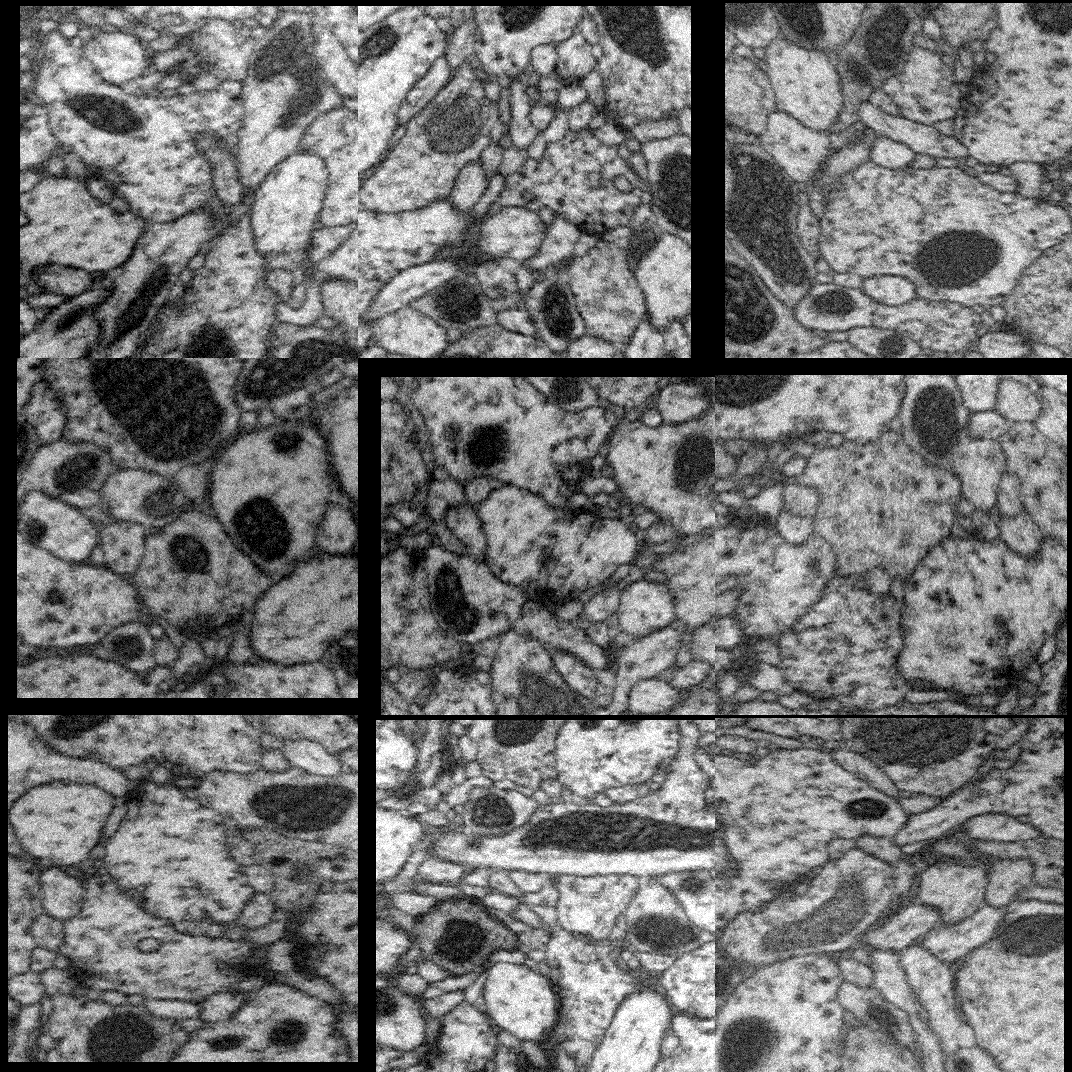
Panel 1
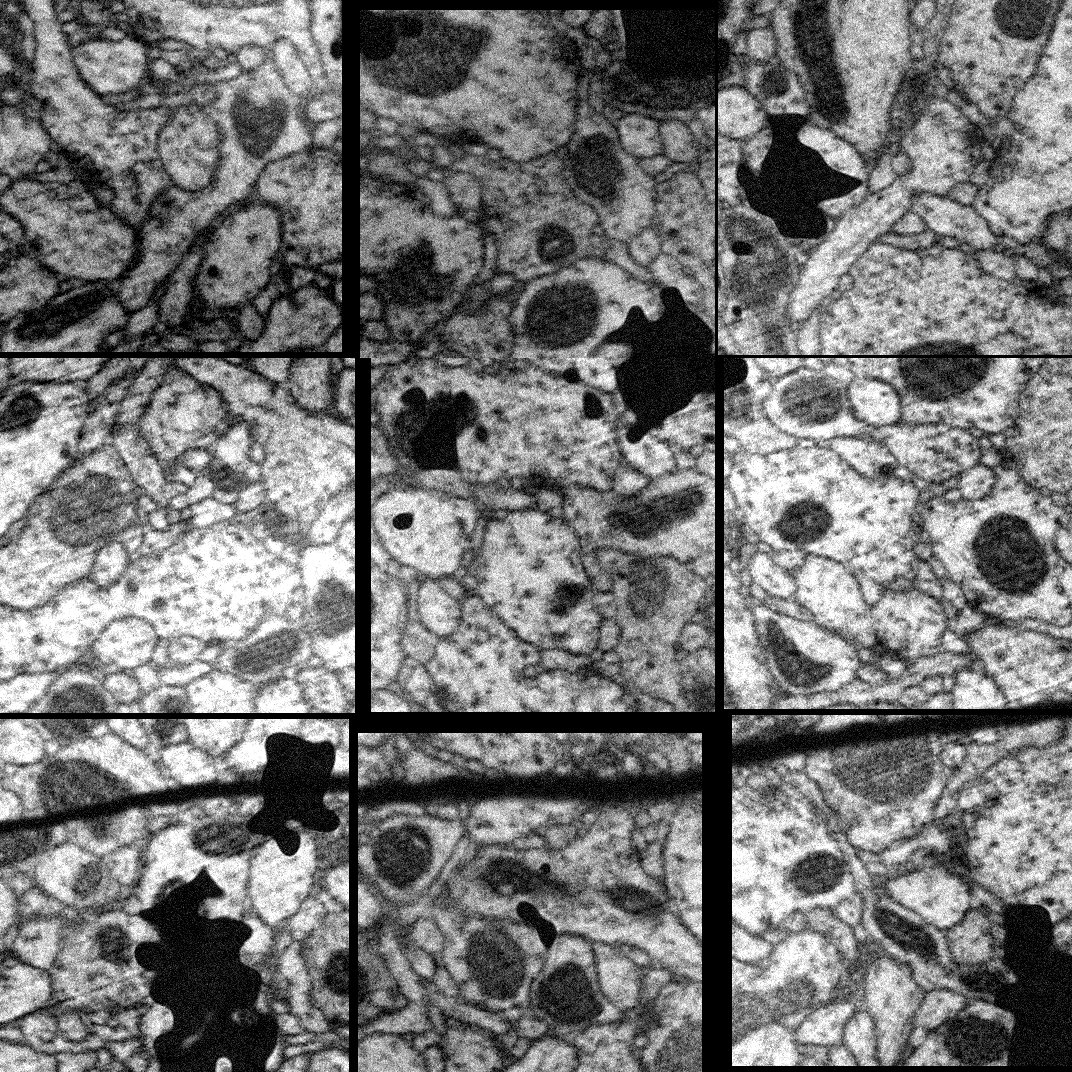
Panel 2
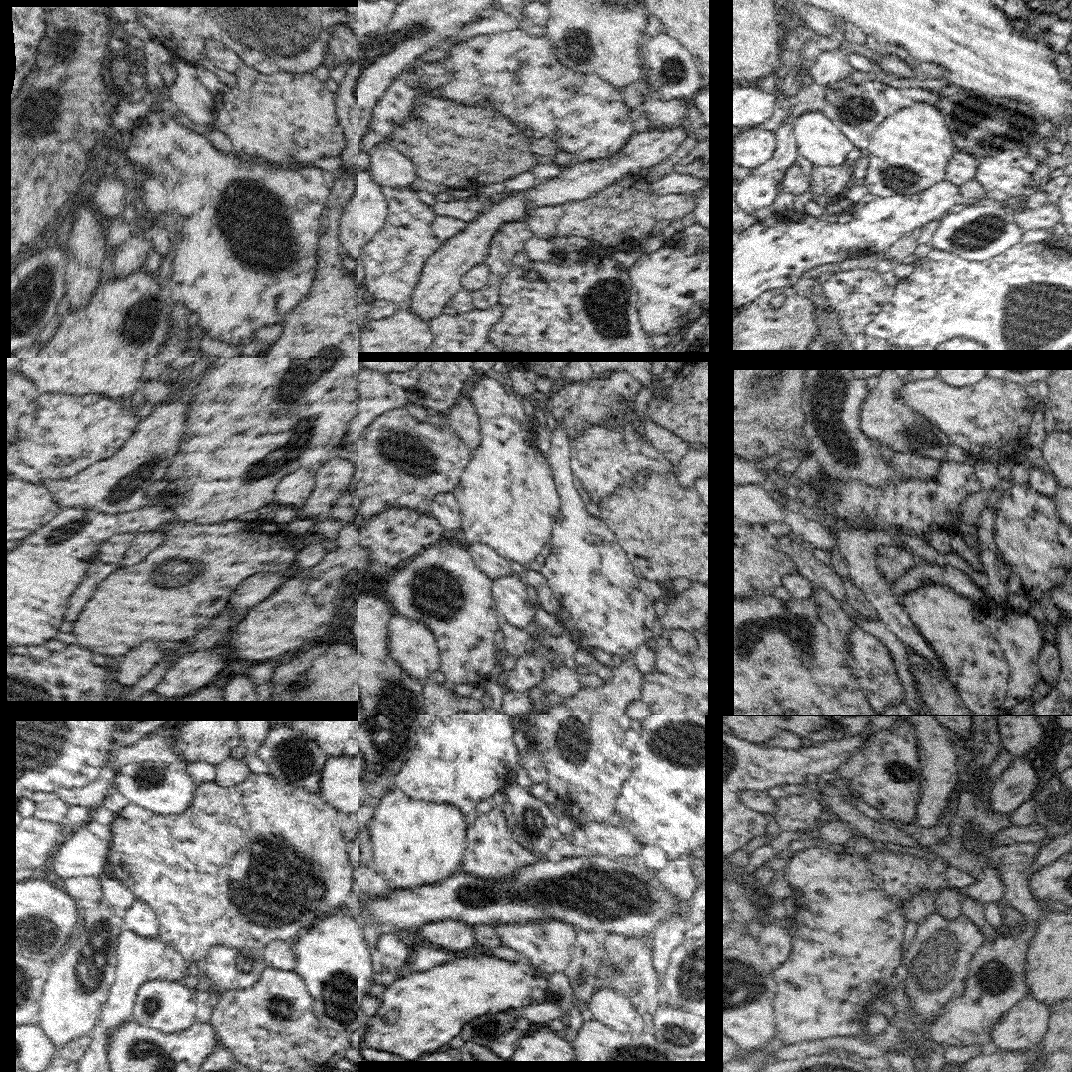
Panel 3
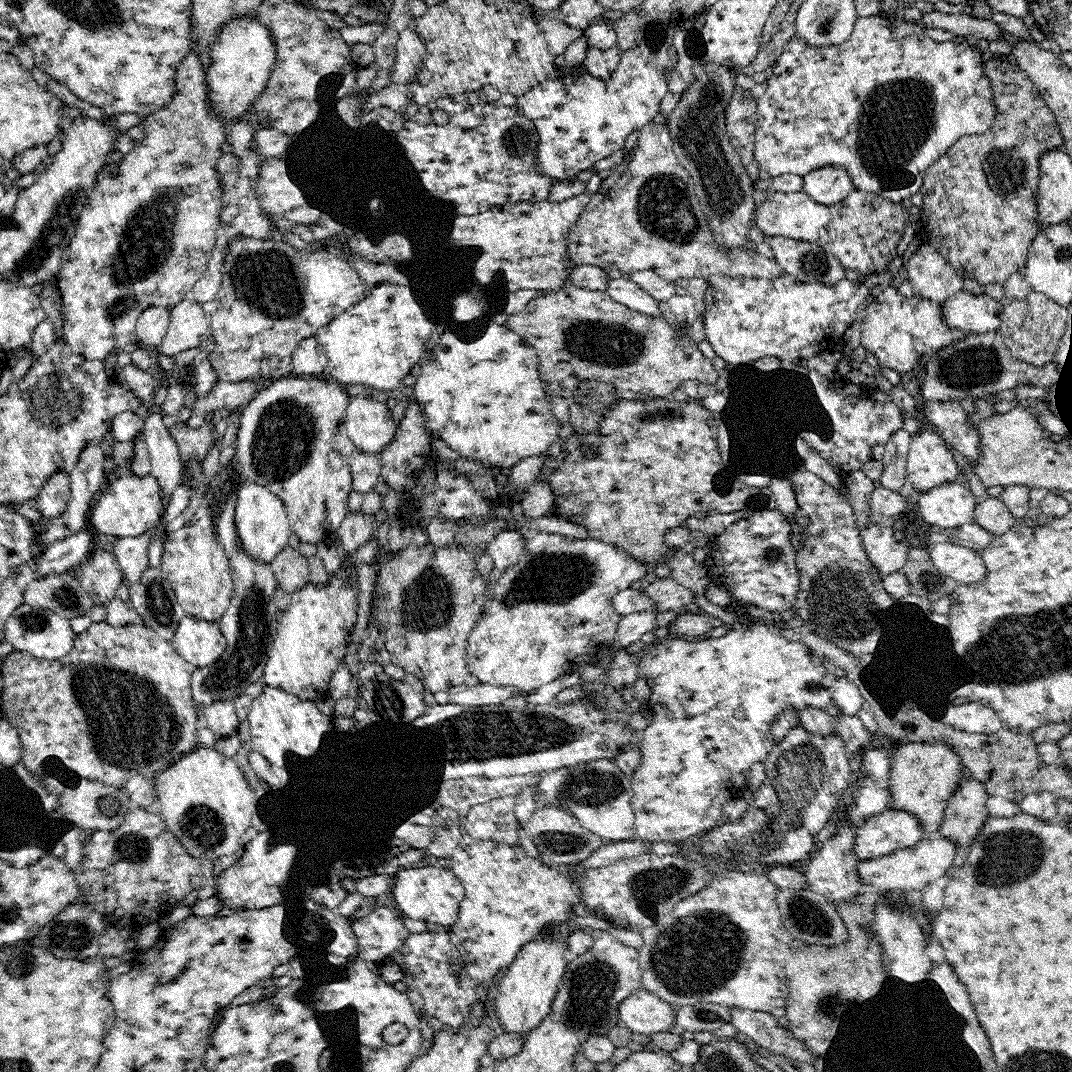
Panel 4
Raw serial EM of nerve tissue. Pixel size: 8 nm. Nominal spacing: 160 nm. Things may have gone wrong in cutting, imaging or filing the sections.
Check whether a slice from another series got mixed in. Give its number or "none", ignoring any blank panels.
none

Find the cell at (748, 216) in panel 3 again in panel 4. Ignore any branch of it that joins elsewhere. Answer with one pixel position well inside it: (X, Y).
(600, 64)

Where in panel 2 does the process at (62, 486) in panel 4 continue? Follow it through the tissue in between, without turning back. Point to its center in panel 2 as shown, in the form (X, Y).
(113, 559)

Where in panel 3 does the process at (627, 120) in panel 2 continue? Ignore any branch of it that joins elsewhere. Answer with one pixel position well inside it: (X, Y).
(752, 148)

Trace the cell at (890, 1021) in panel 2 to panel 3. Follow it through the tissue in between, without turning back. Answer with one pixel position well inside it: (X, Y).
(1057, 962)

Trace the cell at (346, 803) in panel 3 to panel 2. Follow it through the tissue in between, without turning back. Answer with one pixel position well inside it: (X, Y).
(192, 768)

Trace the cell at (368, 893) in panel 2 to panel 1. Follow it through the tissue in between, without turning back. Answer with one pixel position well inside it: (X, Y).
(436, 871)

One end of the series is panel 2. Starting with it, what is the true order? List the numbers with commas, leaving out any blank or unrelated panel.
2, 1, 4, 3

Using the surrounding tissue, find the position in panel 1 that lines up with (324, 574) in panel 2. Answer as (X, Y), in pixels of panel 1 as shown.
(672, 157)

